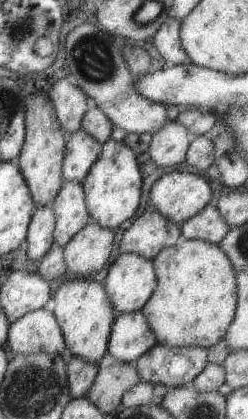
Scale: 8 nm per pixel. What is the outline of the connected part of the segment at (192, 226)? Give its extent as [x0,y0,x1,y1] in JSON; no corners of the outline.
[179,205,230,244]

